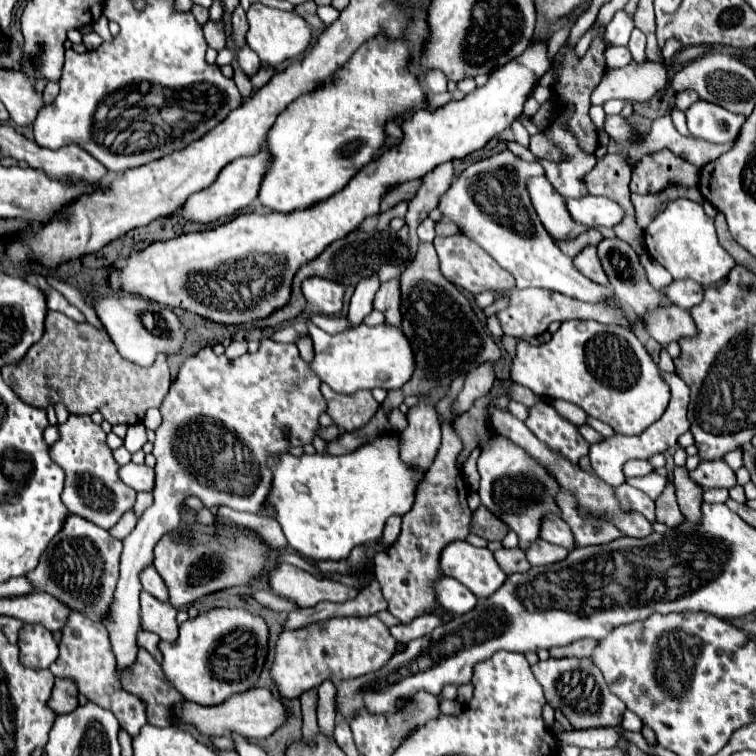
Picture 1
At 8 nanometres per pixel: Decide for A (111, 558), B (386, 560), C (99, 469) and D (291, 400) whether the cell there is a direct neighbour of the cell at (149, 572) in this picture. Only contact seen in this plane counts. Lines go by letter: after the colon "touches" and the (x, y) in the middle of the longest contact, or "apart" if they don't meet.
A: apart
B: apart
C: apart
D: touches (139, 574)

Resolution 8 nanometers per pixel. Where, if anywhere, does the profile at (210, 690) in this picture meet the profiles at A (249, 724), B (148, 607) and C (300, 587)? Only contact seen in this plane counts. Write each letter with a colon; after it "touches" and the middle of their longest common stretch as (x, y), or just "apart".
A: touches (220, 703)
B: touches (174, 639)
C: apart

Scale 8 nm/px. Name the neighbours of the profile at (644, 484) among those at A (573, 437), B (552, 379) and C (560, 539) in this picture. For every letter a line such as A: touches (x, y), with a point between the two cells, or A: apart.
A: apart
B: apart
C: apart

